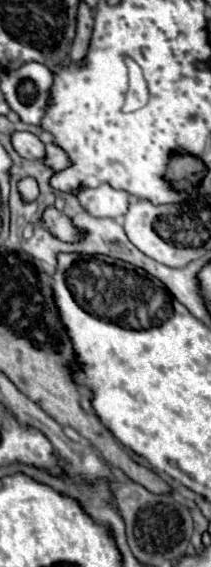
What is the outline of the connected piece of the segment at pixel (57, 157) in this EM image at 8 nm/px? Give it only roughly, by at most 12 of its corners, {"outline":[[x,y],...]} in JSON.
{"outline":[[51,141],[41,161],[49,169],[65,169],[67,155]]}

